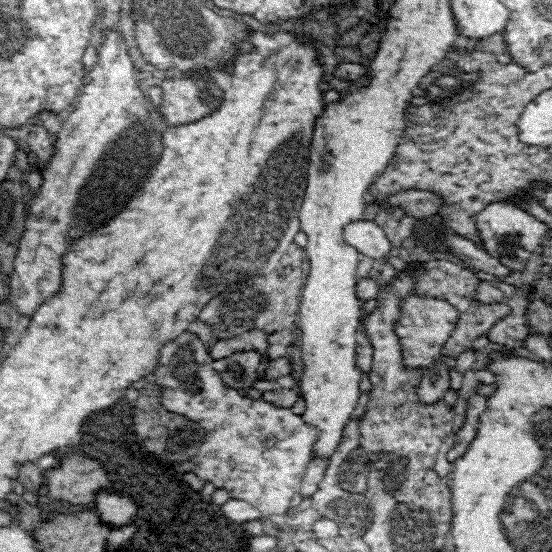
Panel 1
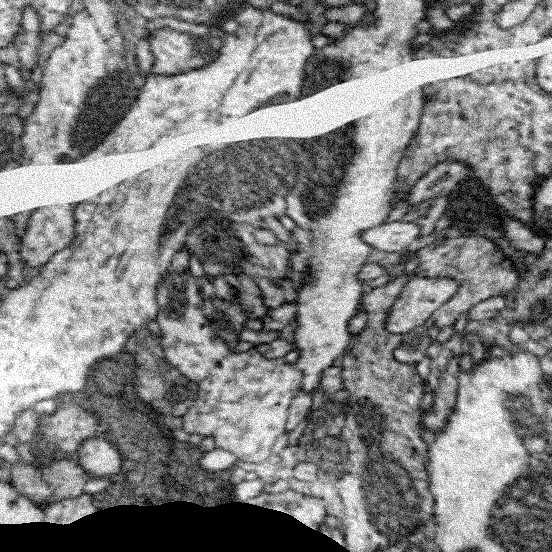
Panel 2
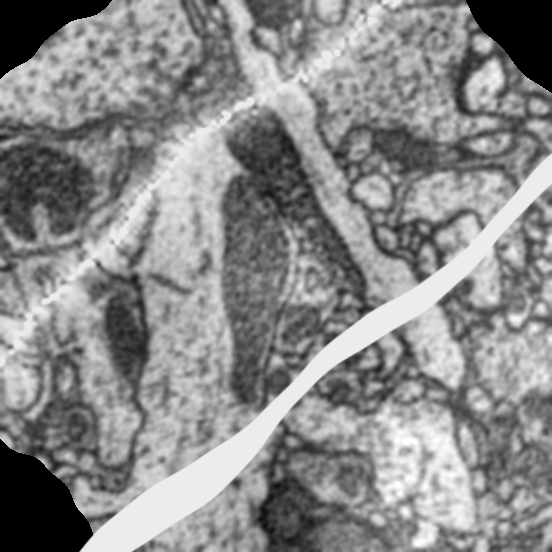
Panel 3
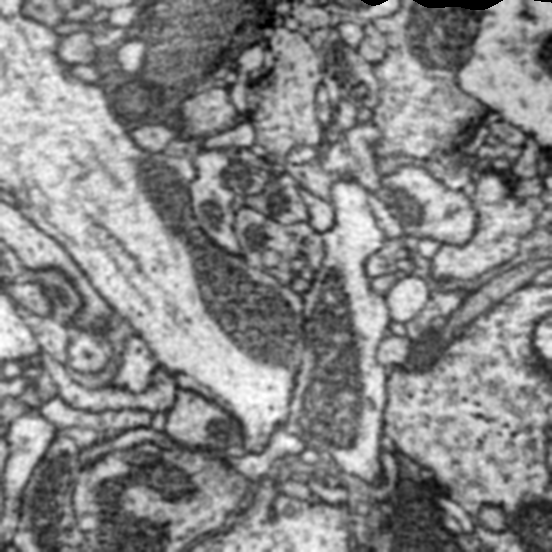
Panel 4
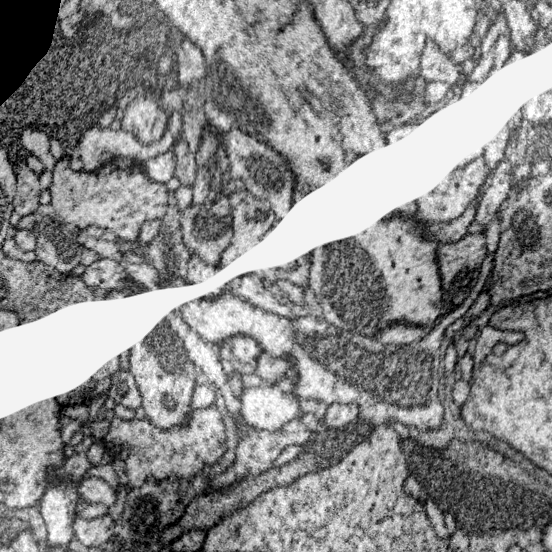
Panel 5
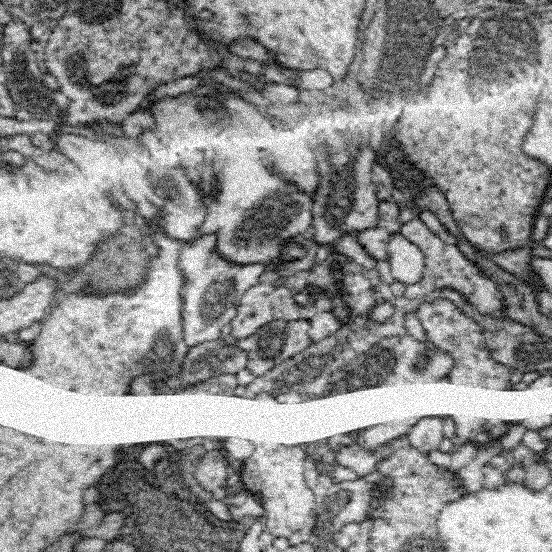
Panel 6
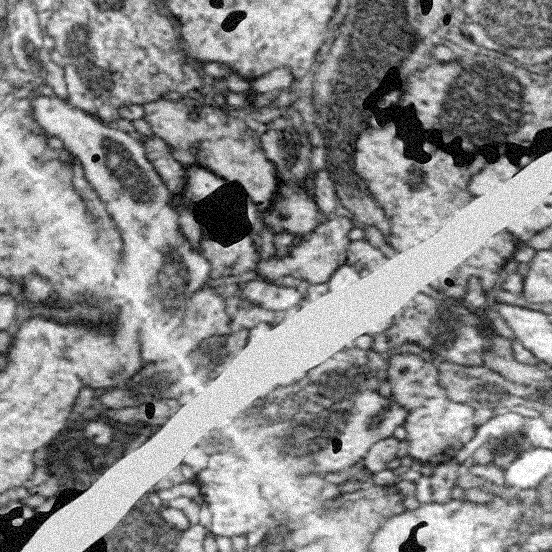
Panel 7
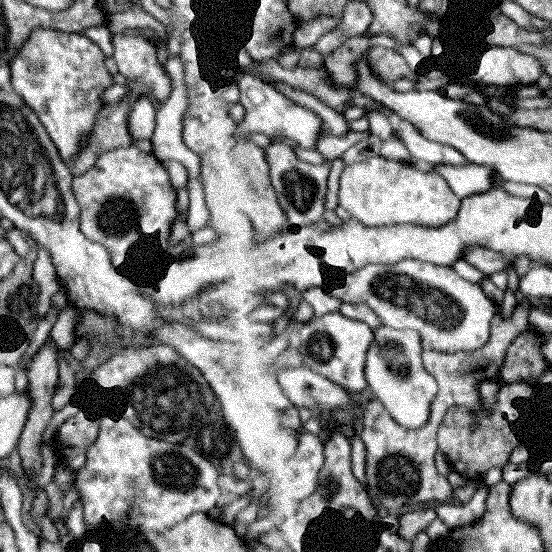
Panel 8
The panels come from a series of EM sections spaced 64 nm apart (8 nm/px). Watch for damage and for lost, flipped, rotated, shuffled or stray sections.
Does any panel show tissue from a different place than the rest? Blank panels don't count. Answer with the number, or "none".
8

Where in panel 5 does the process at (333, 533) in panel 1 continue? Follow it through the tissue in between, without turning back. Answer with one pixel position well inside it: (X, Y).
(25, 241)

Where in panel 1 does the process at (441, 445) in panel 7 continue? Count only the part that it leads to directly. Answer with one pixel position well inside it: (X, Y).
(442, 279)

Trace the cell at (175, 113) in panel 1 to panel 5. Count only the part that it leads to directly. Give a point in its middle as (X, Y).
(459, 263)

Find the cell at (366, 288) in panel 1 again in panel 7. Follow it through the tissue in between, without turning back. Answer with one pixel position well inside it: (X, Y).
(276, 298)

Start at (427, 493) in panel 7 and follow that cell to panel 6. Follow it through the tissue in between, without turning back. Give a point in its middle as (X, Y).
(472, 475)

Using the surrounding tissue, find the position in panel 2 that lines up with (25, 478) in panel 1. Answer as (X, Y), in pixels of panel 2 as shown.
(15, 420)

